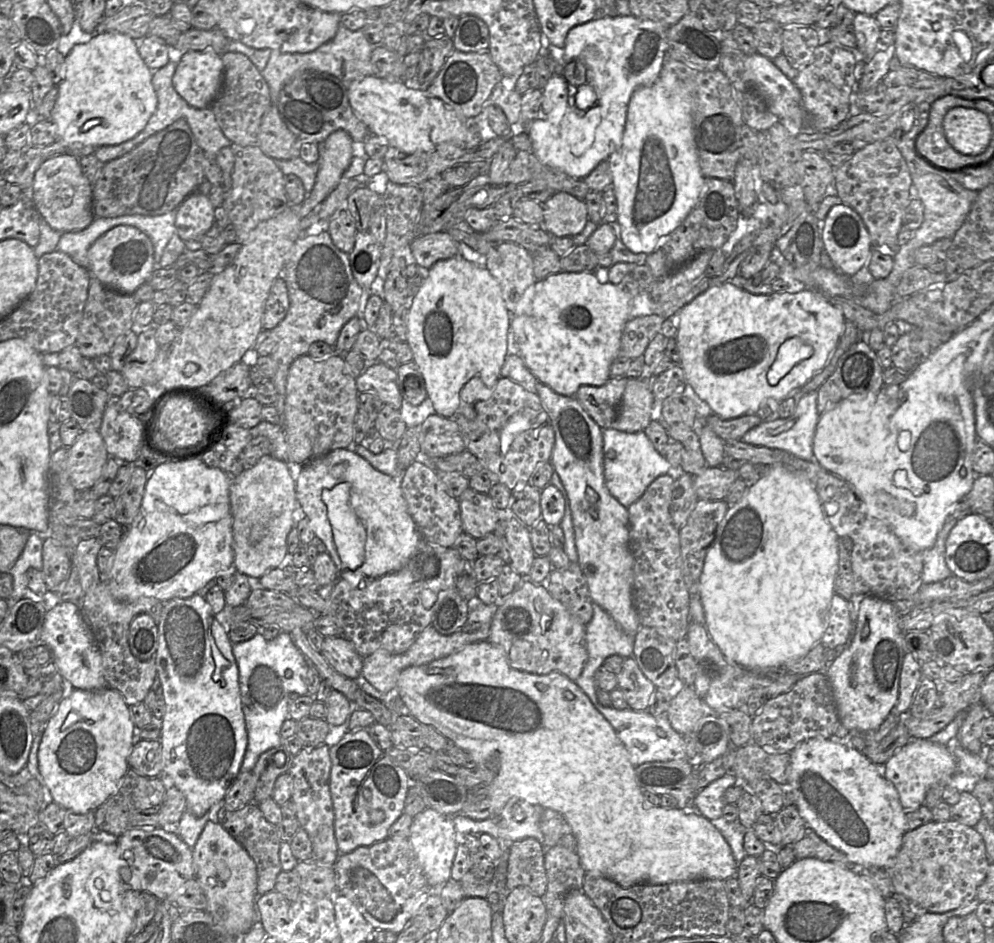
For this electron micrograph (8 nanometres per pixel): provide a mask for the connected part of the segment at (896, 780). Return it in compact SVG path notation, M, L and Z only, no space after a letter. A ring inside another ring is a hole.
M911 739L883 766L883 776L896 788L905 811L915 811L922 806L926 793L933 784L949 786L949 779L958 771L949 745L930 739Z

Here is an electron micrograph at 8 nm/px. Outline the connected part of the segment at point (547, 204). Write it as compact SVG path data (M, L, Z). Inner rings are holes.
M566 192L552 195L542 204L542 227L556 237L574 237L580 234L588 221L584 199Z

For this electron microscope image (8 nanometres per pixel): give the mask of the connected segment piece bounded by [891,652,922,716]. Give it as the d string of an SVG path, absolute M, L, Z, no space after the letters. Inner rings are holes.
M911 652L905 653L900 673L898 698L891 713L897 716L904 716L908 713L921 678L921 663Z

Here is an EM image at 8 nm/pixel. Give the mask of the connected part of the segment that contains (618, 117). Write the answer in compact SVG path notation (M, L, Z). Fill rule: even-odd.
M633 15L593 18L572 27L566 36L561 64L576 62L585 72L597 101L586 111L577 109L575 90L561 73L554 73L542 89L538 117L527 124L532 152L539 162L574 179L583 179L621 147L627 110L633 92L658 80L667 55L667 28Z

